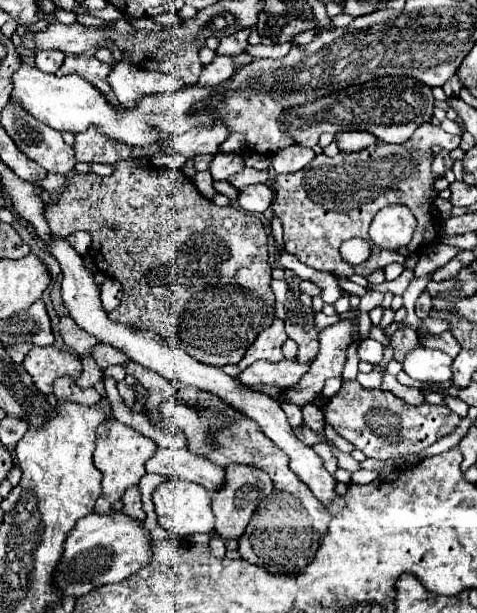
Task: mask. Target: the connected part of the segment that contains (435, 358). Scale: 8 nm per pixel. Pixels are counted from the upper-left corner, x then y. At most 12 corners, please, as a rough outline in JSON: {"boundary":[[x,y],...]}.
{"boundary":[[418,347],[402,369],[418,381],[448,385],[452,357]]}

